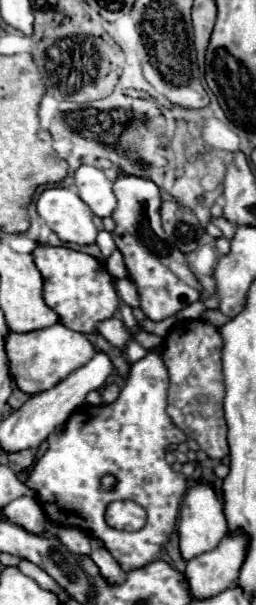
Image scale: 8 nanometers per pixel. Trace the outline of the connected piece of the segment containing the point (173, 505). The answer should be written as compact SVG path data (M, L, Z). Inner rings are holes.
M148 352L142 360L134 362L130 368L130 376L126 380L126 386L122 388L118 400L108 406L88 406L82 404L74 410L70 420L66 422L64 430L60 434L48 436L48 450L44 456L40 456L28 476L26 486L34 488L38 492L38 500L46 512L46 516L58 524L58 526L78 526L86 530L88 534L100 538L110 554L116 558L116 562L128 570L132 566L144 566L144 562L152 562L152 558L160 558L162 546L168 542L170 534L176 528L176 518L180 510L182 496L188 488L188 480L182 472L174 472L172 466L166 462L164 448L170 444L180 444L186 440L186 434L178 430L172 420L166 414L166 394L168 394L168 372L166 366L156 352ZM104 474L114 474L118 478L118 484L112 492L100 490L100 478ZM114 500L132 500L140 504L146 514L146 526L140 532L126 532L116 530L106 524L106 508Z

